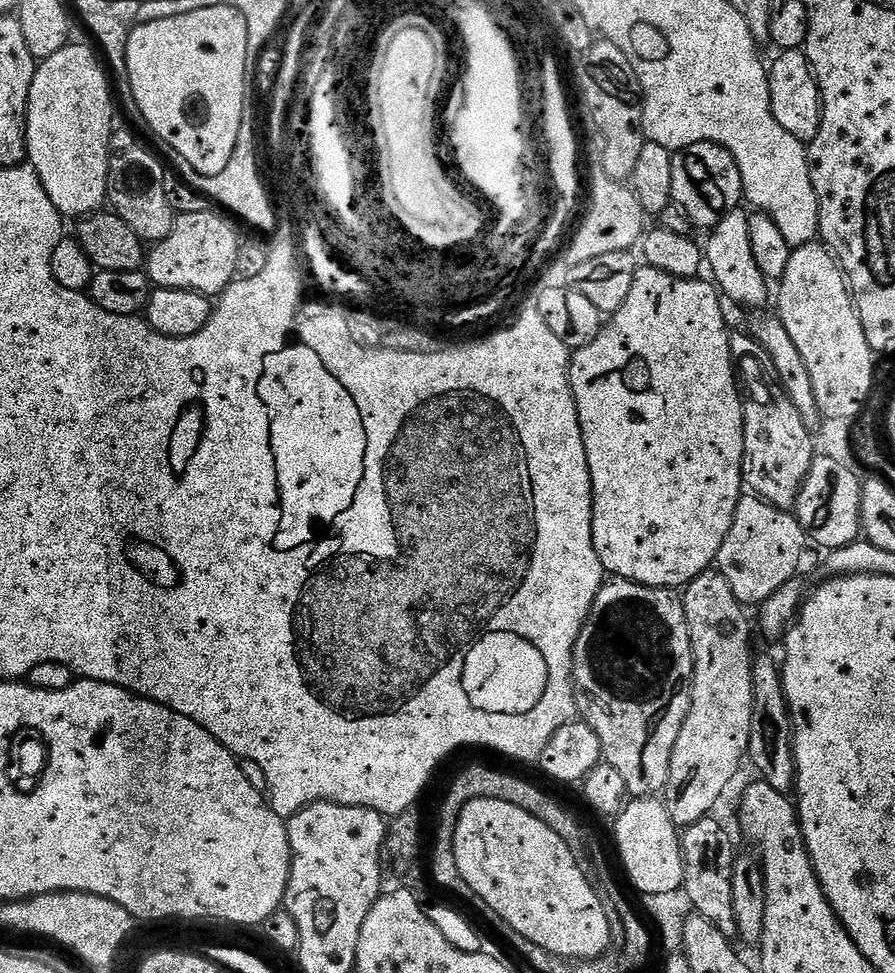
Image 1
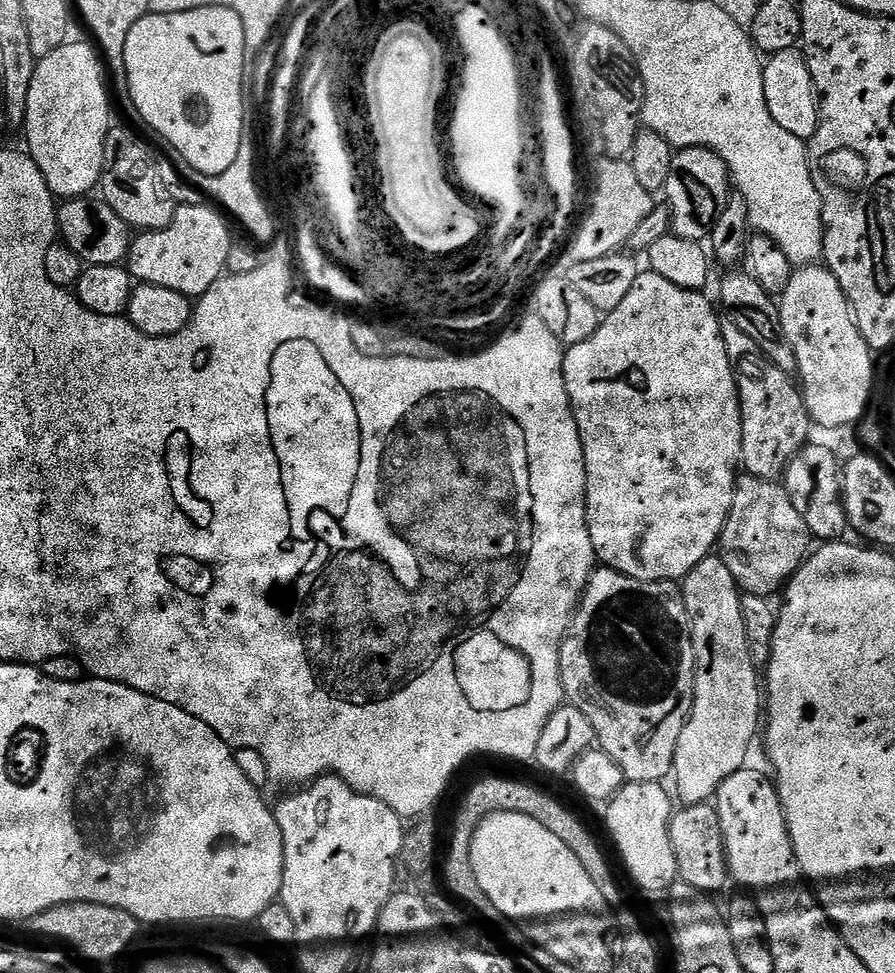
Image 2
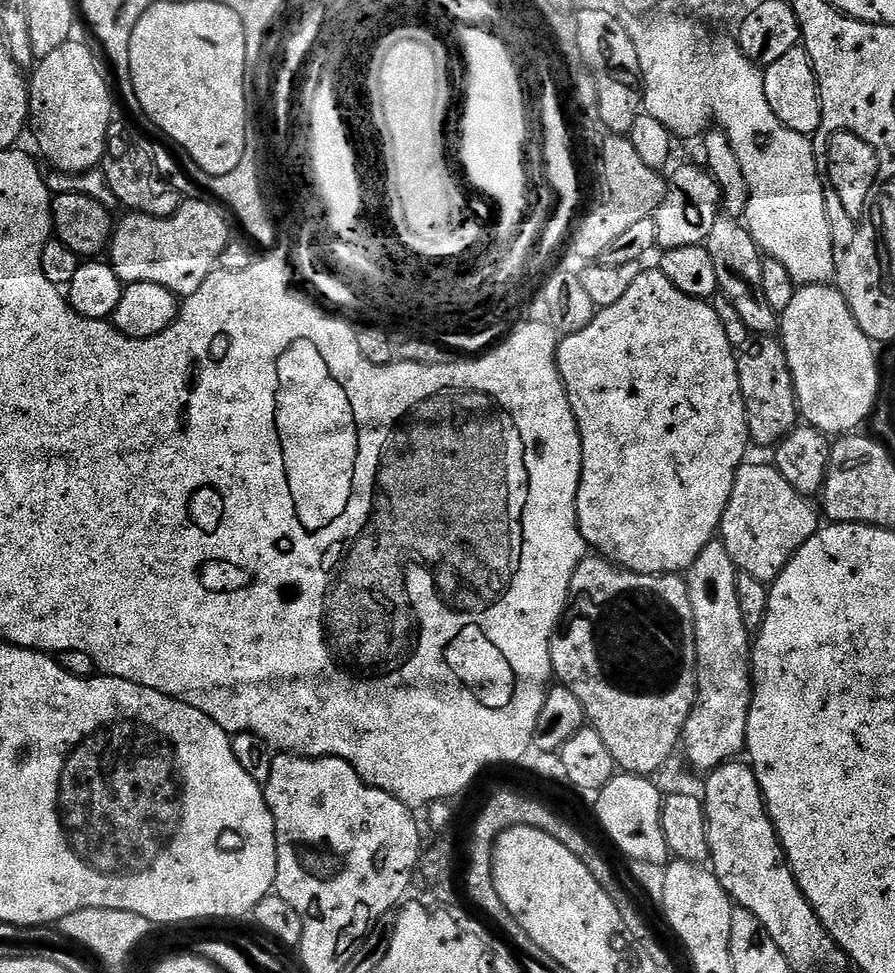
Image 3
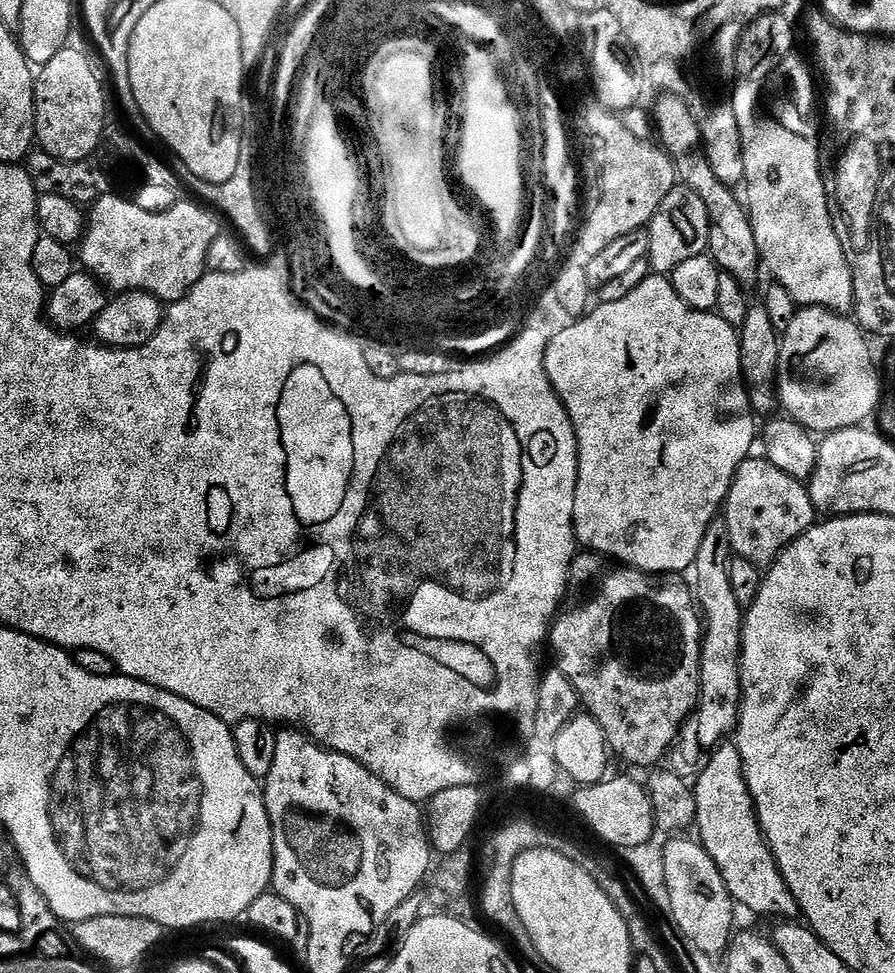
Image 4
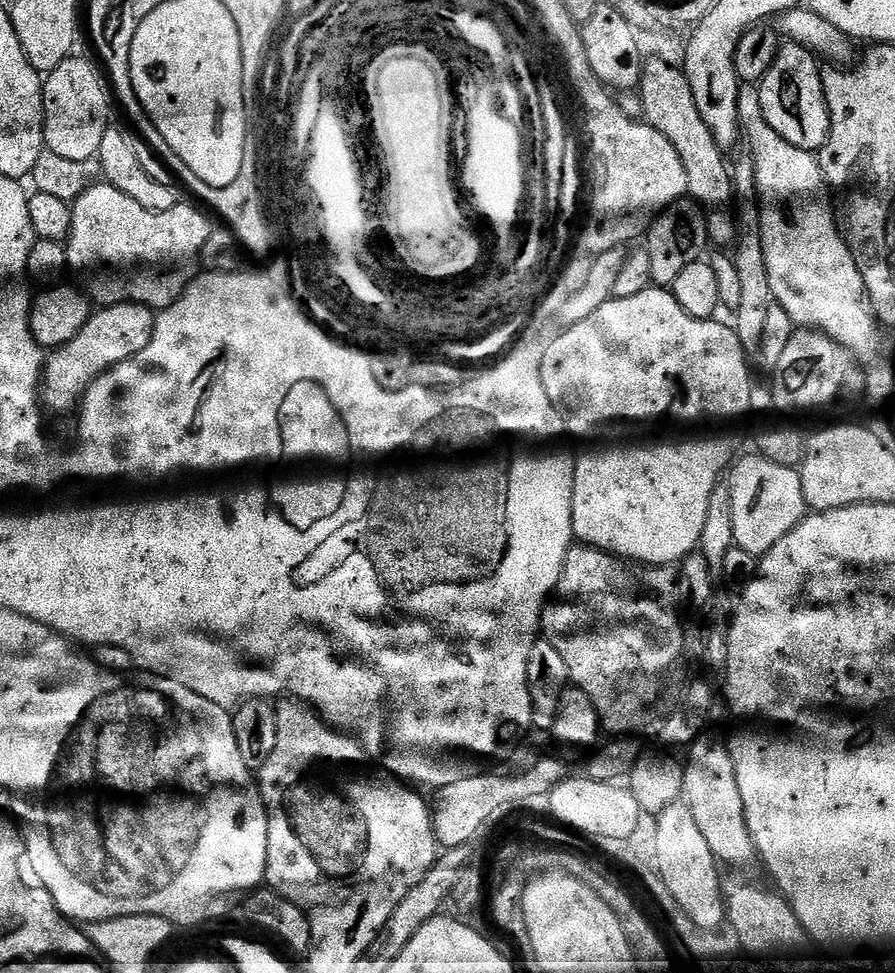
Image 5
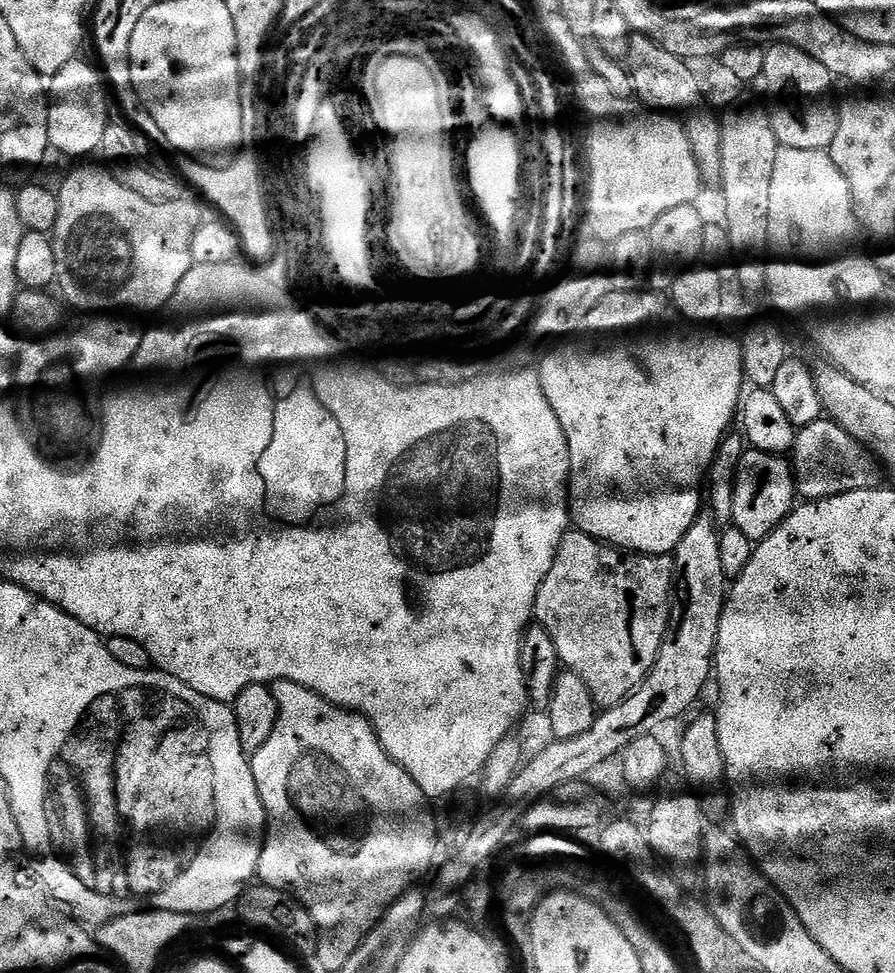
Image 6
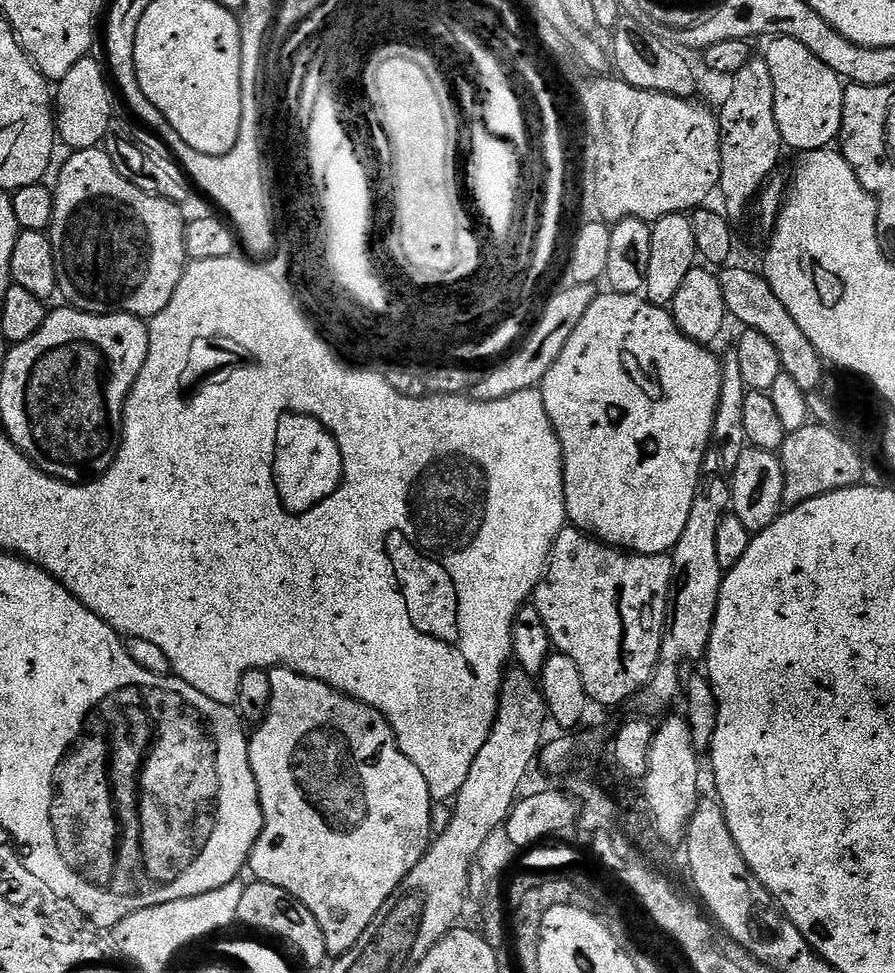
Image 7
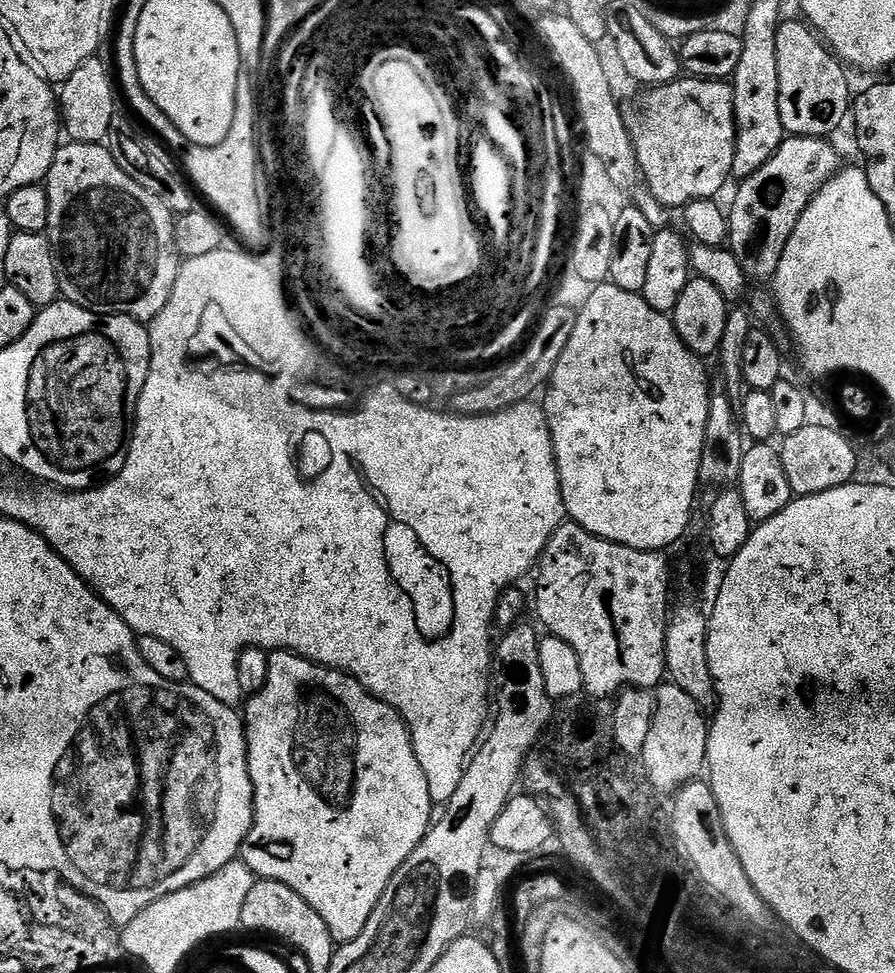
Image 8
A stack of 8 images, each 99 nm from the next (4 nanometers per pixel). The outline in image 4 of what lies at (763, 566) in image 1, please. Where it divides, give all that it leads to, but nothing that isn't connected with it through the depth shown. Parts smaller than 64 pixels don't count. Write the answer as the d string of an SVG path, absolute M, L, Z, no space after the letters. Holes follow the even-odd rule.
M749 458L737 470L722 509L722 518L730 526L730 542L735 555L750 558L761 566L772 561L817 523L818 513L805 481L795 480L767 458Z

